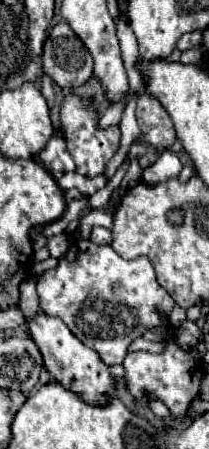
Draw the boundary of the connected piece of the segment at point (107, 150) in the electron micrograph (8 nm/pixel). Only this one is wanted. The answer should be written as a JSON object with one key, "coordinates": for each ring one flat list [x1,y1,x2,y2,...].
{"coordinates":[[69,94,65,96,63,104,61,104,61,132,67,140,67,148,69,154,75,160,77,172,81,176,87,178,95,178,101,176,105,172,105,164,115,156,115,152,119,150,119,140,121,140,121,130,119,126,109,126,109,128,97,128,99,124,99,112,93,108,91,100,87,96,77,96,77,94]]}

